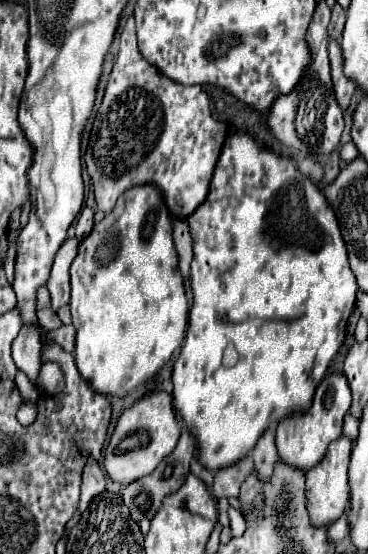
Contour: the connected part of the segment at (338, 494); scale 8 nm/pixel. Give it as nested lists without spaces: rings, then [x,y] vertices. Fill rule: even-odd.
[[[340,436],[334,440],[322,462],[306,472],[306,496],[308,496],[308,510],[310,510],[310,520],[316,526],[330,526],[350,504],[350,494],[348,494],[348,462],[350,462],[350,452],[352,452],[352,442],[346,436]]]

